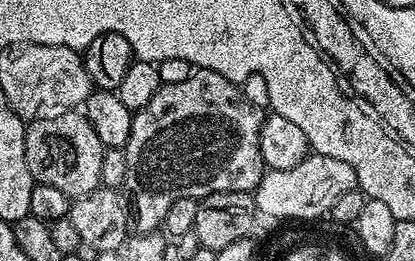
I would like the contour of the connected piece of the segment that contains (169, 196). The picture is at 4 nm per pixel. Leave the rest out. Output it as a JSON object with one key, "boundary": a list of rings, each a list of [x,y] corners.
{"boundary":[[[196,69],[178,85],[161,85],[158,93],[150,97],[150,102],[133,114],[130,141],[126,141],[122,148],[126,157],[124,187],[132,194],[130,207],[134,212],[135,226],[137,223],[141,232],[157,230],[163,224],[166,209],[170,209],[174,201],[199,201],[214,193],[231,191],[255,192],[266,170],[262,149],[258,149],[264,115],[240,90],[237,84],[222,77],[222,73]]]}

